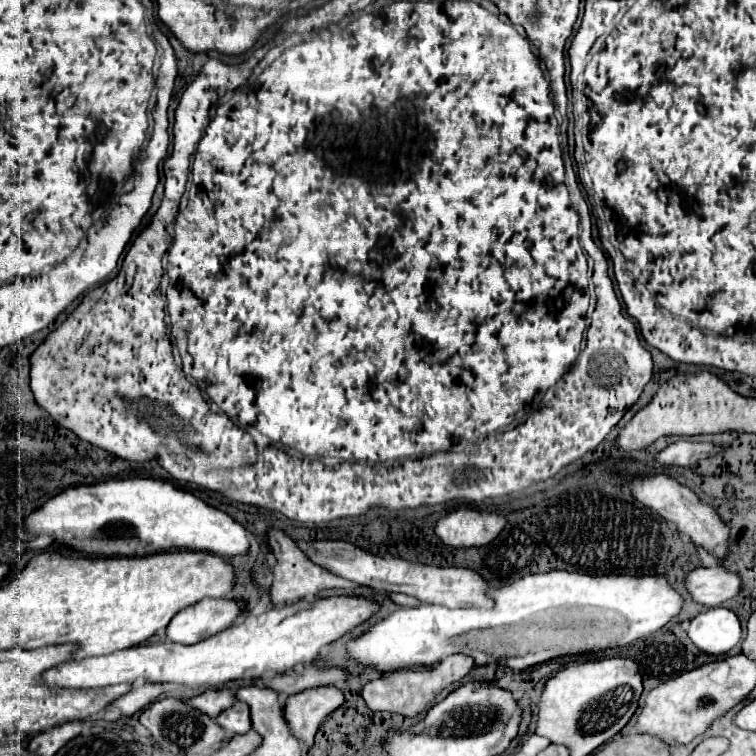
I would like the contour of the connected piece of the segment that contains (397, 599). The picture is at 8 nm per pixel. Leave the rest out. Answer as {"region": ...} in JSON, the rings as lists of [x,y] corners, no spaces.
{"region":[[[386,593],[387,596],[397,605],[402,607],[417,607],[421,602],[416,598],[399,593]]]}

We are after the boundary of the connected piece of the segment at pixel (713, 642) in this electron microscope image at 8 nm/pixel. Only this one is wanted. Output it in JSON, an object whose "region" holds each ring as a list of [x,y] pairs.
{"region":[[[715,607],[693,617],[687,635],[701,651],[709,655],[721,655],[739,643],[741,623],[733,611]]]}

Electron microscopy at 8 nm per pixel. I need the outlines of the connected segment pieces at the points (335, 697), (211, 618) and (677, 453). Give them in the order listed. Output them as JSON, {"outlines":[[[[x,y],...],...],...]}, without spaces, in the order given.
{"outlines":[[[[333,685],[305,689],[287,697],[285,719],[293,735],[303,743],[311,745],[321,721],[339,705],[343,705],[343,701],[343,691]]],[[[201,599],[179,611],[167,625],[167,639],[183,645],[199,643],[227,627],[245,611],[243,599]]],[[[677,441],[663,449],[657,455],[657,461],[661,465],[677,465],[677,467],[689,467],[695,465],[699,459],[707,459],[709,455],[717,453],[717,447],[713,443],[693,443],[693,441]]]]}

